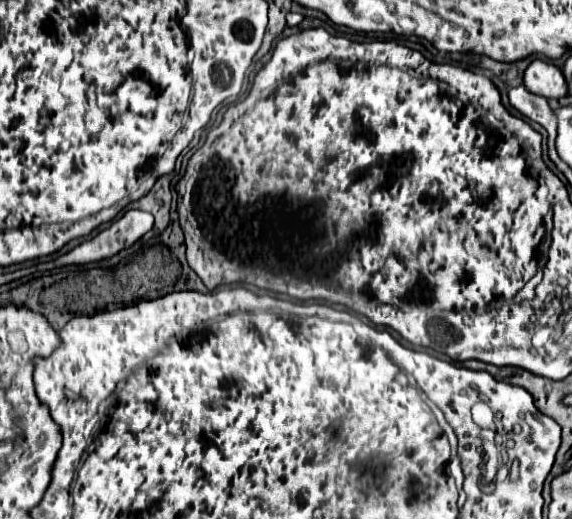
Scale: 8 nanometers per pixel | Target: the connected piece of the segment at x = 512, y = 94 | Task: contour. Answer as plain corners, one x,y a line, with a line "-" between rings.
524,86
510,88
508,98
510,98
512,108
516,108
520,114
524,114
530,120
536,120
538,124
542,124
548,130
548,138
550,138
548,148
554,150
552,138
556,138
556,116
552,112
552,108
548,106
548,100
544,96
528,92

